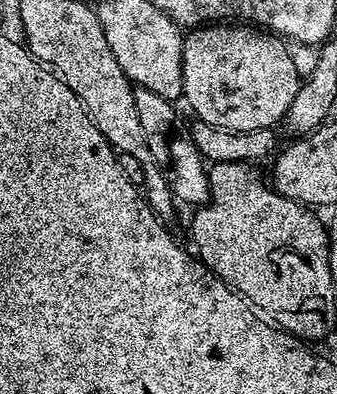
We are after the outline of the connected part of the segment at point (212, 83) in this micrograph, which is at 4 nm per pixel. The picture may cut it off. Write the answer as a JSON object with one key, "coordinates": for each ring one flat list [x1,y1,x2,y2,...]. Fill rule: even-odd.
{"coordinates":[[211,22,187,31,182,37,182,90,185,103,190,103,199,121,214,127,240,132,275,127,285,117,288,106,292,106,299,83,289,47,277,35,257,26,247,26,242,22]]}

